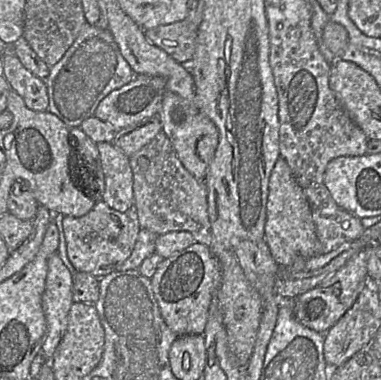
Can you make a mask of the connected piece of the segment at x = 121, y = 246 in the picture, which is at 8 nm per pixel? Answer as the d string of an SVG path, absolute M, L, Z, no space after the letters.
M96 201L93 208L82 217L64 216L60 222L65 237L67 257L78 272L89 273L102 278L116 269L131 255L141 230L138 214L134 207L126 212L110 208L104 201Z

